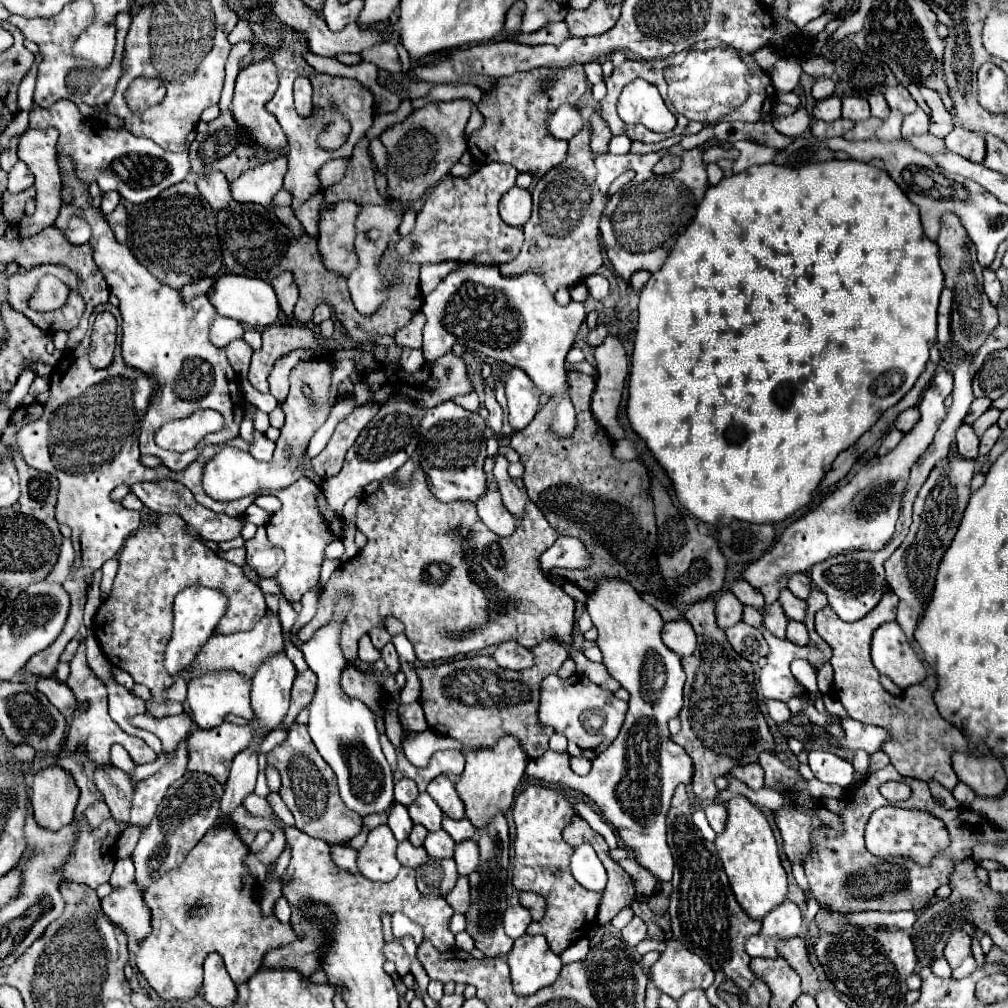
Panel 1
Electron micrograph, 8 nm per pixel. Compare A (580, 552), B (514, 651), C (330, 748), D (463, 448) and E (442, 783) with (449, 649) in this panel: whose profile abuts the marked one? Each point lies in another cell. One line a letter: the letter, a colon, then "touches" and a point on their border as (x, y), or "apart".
A: touches (542, 553)
B: touches (517, 641)
C: touches (340, 627)
D: touches (435, 496)
E: apart

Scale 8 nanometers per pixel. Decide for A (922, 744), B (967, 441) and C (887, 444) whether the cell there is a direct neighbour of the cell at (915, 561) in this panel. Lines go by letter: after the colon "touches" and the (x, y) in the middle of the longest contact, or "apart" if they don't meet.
A: touches (896, 605)
B: touches (966, 458)
C: apart

